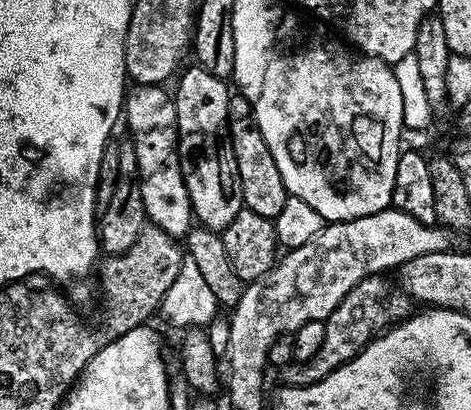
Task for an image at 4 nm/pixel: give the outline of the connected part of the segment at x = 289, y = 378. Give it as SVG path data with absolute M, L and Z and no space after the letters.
M371 275L362 279L349 293L345 293L343 303L333 309L333 313L326 319L325 341L321 341L321 349L313 353L313 357L302 361L292 361L278 368L279 383L288 387L304 387L313 385L342 363L347 363L362 347L367 346L371 340L382 335L397 323L402 323L413 311L413 300L398 282L389 280L383 275Z

